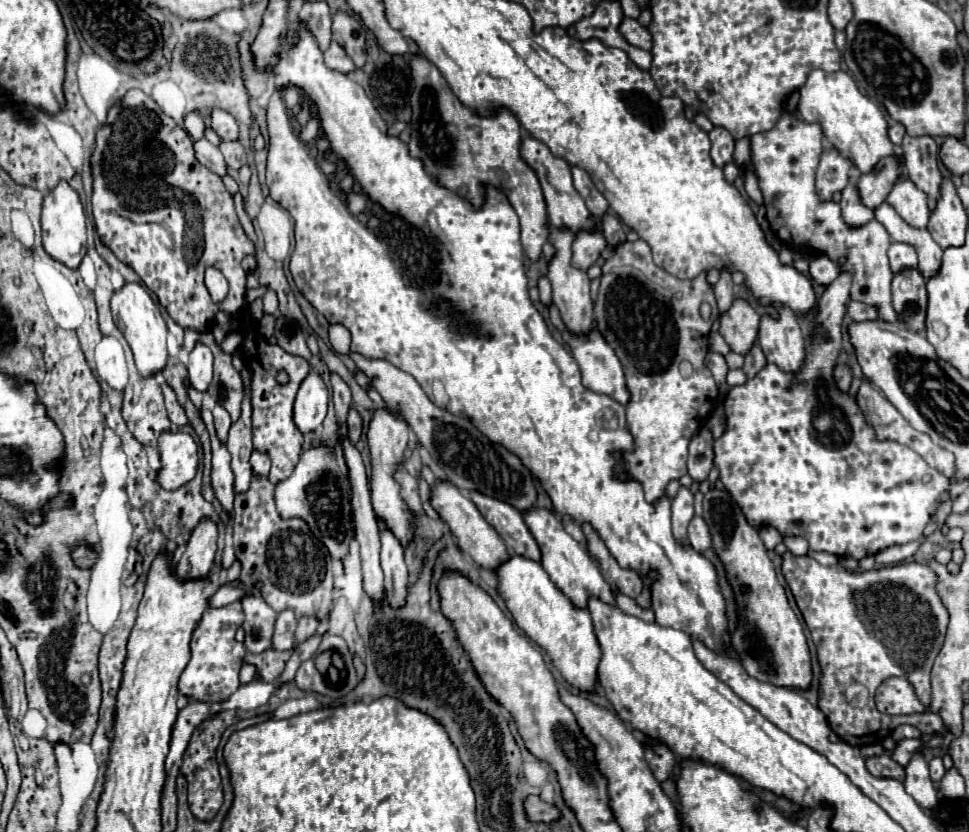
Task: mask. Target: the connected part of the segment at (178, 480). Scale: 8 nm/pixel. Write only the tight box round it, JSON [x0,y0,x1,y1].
[156,432,198,490]

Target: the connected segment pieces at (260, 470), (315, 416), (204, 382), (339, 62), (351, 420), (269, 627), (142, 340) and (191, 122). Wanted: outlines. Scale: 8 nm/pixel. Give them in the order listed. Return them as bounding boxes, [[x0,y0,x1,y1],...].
[[250,452,270,476],[292,372,328,434],[186,342,214,390],[324,42,356,74],[348,408,362,444],[242,596,276,654],[112,284,168,376],[184,112,206,140]]

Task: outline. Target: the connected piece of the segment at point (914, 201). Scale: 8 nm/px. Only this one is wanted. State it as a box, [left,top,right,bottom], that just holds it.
[886,180,930,228]

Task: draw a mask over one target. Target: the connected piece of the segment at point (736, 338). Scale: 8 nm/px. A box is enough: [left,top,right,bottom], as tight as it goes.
[720,300,760,354]

